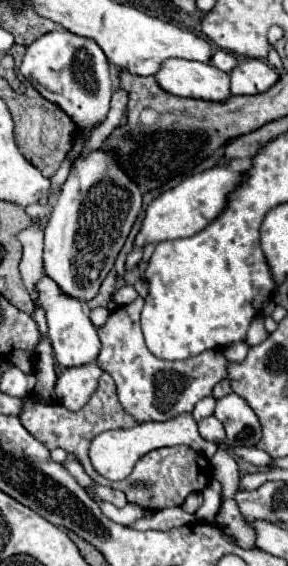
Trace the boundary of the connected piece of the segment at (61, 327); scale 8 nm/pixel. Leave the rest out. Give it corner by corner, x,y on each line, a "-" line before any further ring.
42,275
42,279
36,283
36,293
38,293
38,299
34,305
42,307
46,313
48,339
52,343
56,361
62,367
76,367
76,365
94,361
100,351
100,339
96,335
96,327
90,323
88,315
84,313
82,303
76,301
74,297
68,297
66,293
60,293
60,287
48,275

